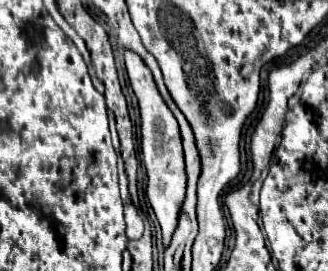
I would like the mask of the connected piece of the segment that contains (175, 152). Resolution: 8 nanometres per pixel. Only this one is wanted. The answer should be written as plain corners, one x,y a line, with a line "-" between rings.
125,51
125,65
129,73
131,87
139,99
139,113
141,113
141,161
147,169
147,197
157,215
157,221
163,231
163,245
169,247
173,233
179,223
179,213
185,201
187,189
187,171
185,171
185,157
181,145
181,131
179,123
165,105
163,97
157,91
153,75
149,67
141,61
141,57
133,51

